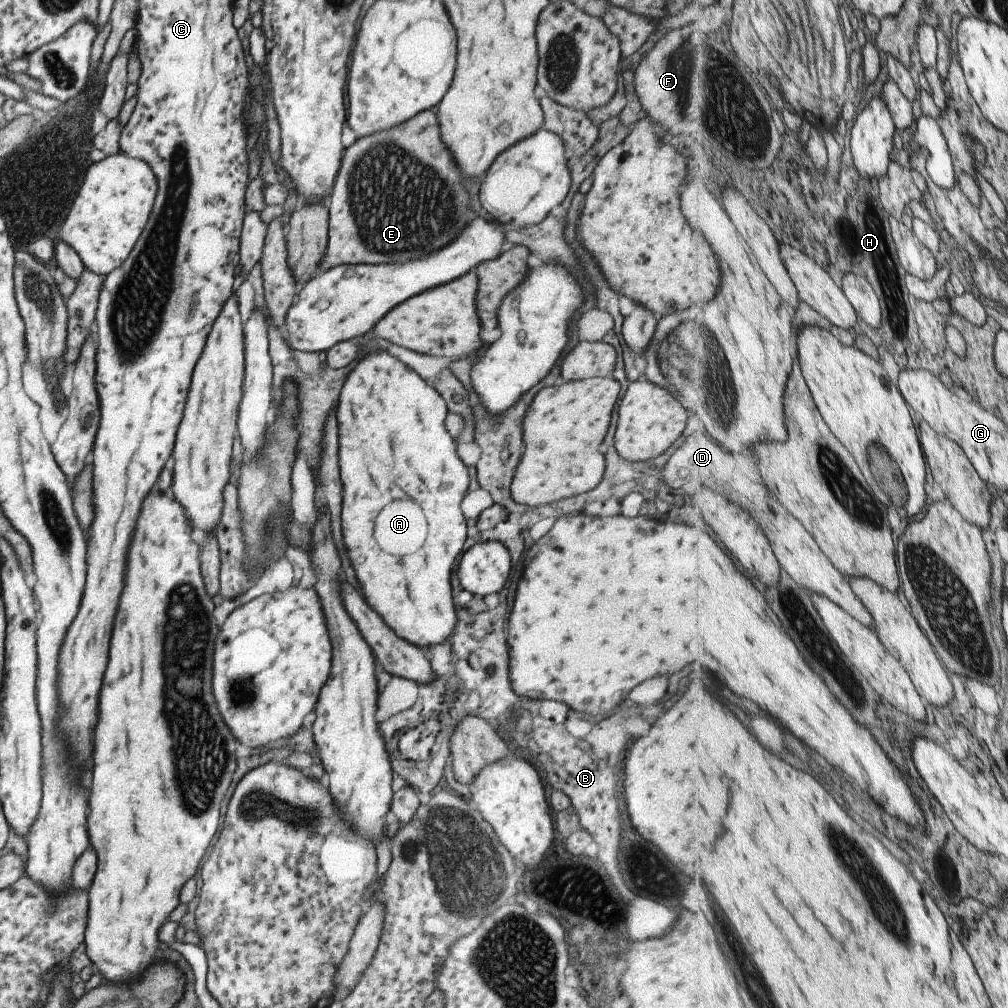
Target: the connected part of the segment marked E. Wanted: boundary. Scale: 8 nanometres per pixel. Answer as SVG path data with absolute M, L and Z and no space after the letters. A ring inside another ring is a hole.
M419 112L411 120L357 138L344 149L326 209L328 241L318 265L323 271L357 262L413 260L455 238L467 222L467 194L439 140L435 114ZM387 202L393 206L387 208Z

